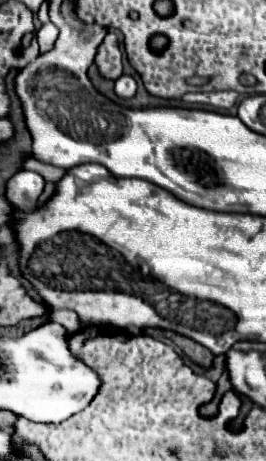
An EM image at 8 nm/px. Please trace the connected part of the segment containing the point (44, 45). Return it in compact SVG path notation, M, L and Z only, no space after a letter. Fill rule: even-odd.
M48 22L44 24L36 34L40 53L45 53L51 50L56 41L55 39L58 37L58 29L55 26L51 26L51 23L52 22Z

